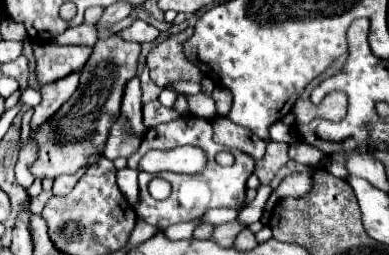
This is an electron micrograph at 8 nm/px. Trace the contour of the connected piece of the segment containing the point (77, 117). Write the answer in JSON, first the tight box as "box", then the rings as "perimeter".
{"box":[33,34,141,178],"perimeter":[[[117,34],[95,42],[93,54],[89,56],[87,64],[81,68],[79,88],[61,106],[61,110],[35,134],[37,144],[41,146],[41,154],[33,164],[33,176],[57,178],[61,174],[75,174],[81,166],[87,164],[87,158],[91,158],[97,150],[101,150],[101,146],[107,142],[113,122],[119,118],[125,84],[137,72],[139,54],[141,54],[141,44],[127,42]]]}

